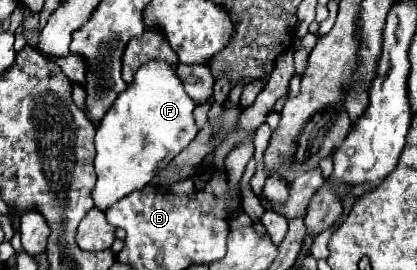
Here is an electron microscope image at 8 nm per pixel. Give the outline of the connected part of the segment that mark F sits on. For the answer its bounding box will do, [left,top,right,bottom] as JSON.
[92,61,198,211]

